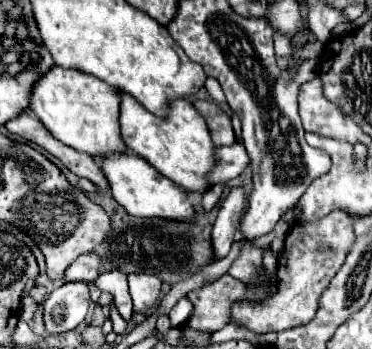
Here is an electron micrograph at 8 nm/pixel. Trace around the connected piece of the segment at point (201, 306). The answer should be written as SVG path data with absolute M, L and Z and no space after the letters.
M224 274L218 280L188 292L186 298L194 306L188 326L198 332L218 332L230 322L230 308L238 296L242 296L242 292L244 284L234 280L230 274Z

